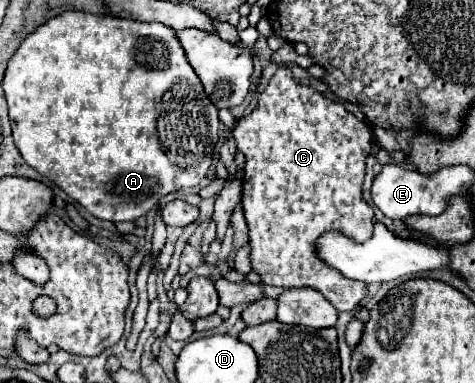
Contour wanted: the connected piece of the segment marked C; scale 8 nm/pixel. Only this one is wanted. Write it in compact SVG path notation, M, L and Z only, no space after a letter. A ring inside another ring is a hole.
M279 66L277 72L273 74L271 82L267 84L267 88L261 92L259 96L259 102L255 106L255 110L245 116L245 118L239 118L235 130L233 130L233 138L235 138L235 144L237 144L237 150L241 150L245 154L245 180L243 180L243 212L245 212L245 220L247 220L247 226L249 226L249 246L251 246L251 252L249 252L249 260L251 260L251 266L253 270L261 276L261 282L263 284L269 284L269 286L281 286L281 288L303 288L303 286L311 286L315 290L319 290L325 298L329 298L329 302L339 310L357 310L361 306L361 300L367 298L369 294L369 286L365 282L357 282L357 280L349 280L345 278L339 270L327 266L319 254L317 254L317 238L323 234L323 232L347 232L347 236L353 238L353 242L365 242L371 238L373 234L373 210L371 206L363 200L363 192L361 192L361 186L363 186L363 176L365 176L365 158L369 156L371 152L371 130L367 124L359 122L349 110L345 110L345 106L341 102L335 102L331 98L327 98L325 94L313 90L311 86L303 86L299 82L295 82L293 78L293 72L289 66Z

